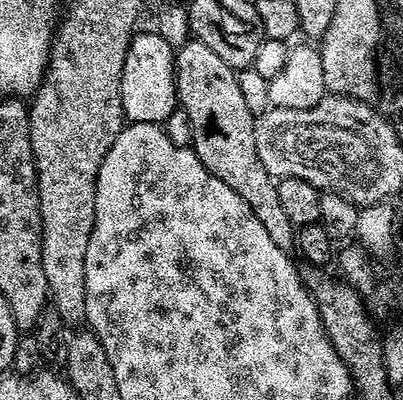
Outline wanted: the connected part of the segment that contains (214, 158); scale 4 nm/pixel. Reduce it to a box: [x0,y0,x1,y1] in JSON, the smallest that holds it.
[175,38,295,250]

